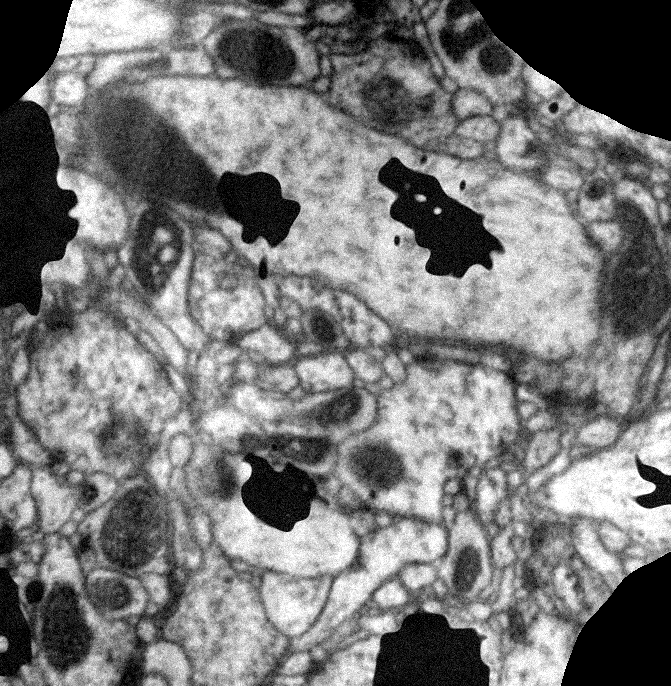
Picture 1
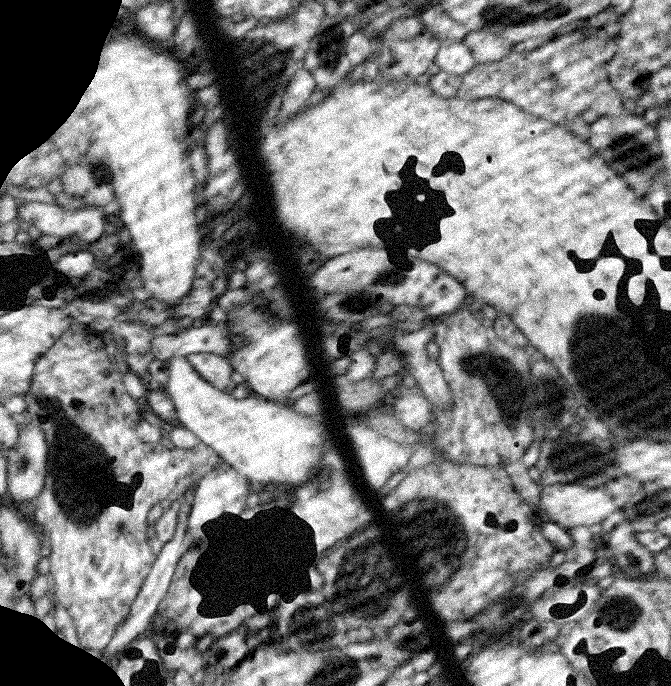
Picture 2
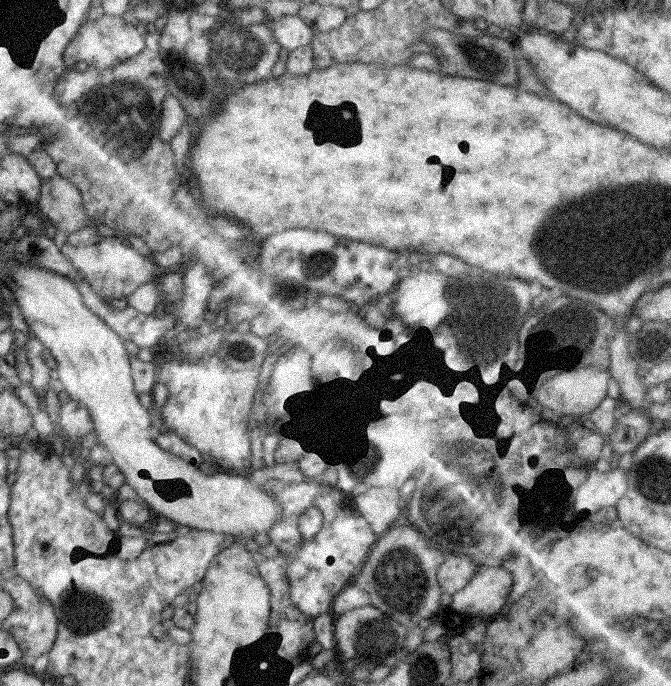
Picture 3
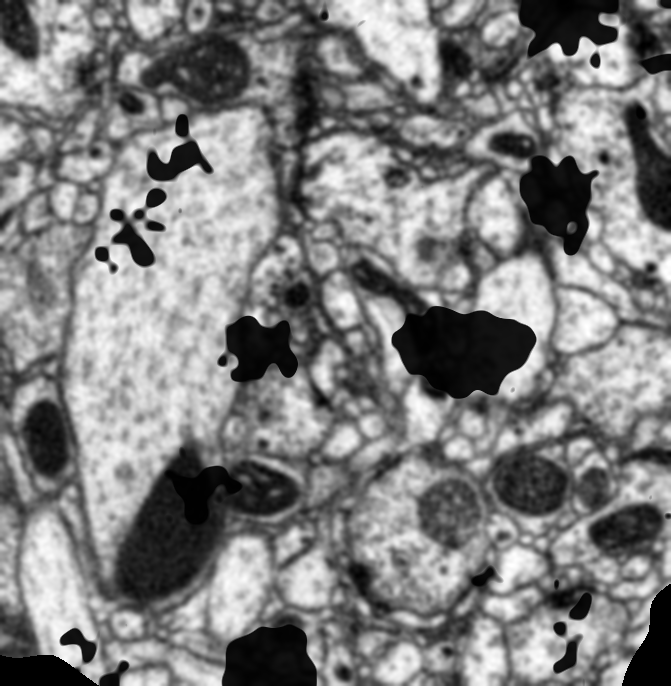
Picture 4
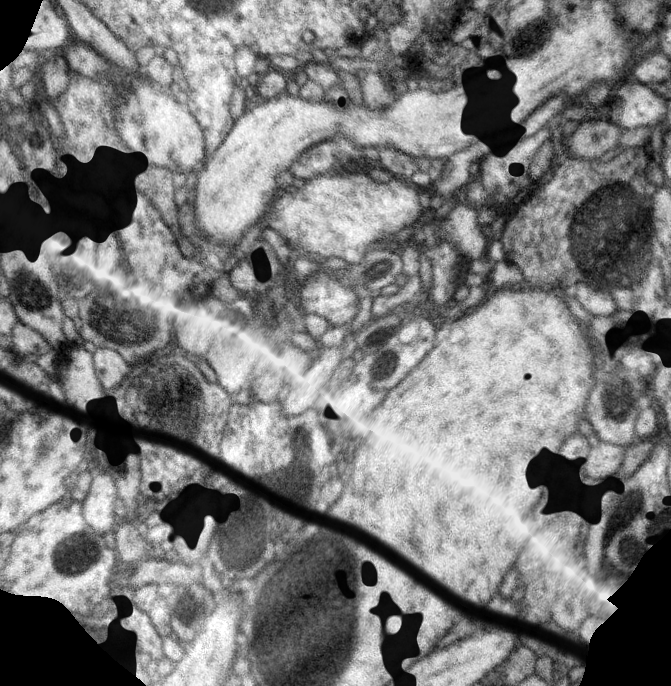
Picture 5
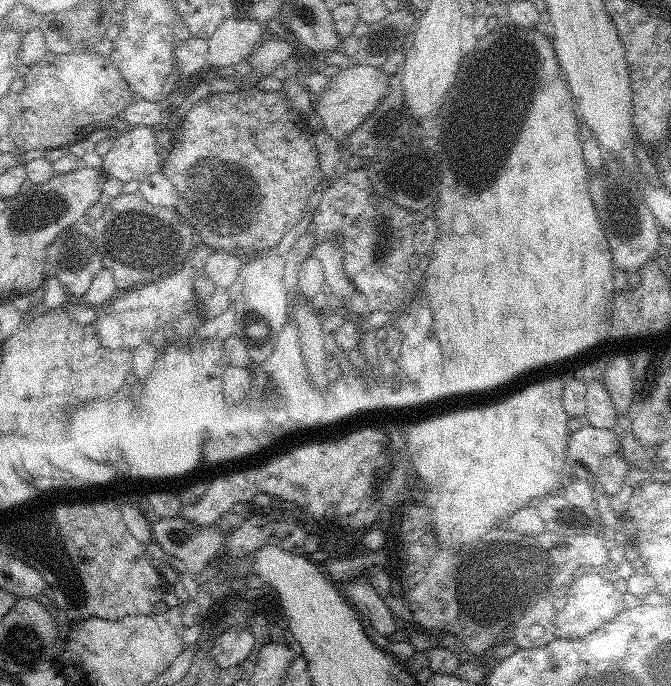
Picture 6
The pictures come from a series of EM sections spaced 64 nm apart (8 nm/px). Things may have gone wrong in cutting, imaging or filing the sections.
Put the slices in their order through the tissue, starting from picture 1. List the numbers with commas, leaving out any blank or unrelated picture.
1, 4, 6, 2, 5, 3

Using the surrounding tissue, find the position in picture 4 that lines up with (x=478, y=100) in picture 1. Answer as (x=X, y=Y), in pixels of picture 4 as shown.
(x=29, y=205)

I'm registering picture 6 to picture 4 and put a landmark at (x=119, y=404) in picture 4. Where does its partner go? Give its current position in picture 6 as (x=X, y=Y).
(x=547, y=244)

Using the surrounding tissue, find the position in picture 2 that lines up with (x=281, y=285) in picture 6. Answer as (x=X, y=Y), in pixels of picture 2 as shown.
(x=390, y=441)

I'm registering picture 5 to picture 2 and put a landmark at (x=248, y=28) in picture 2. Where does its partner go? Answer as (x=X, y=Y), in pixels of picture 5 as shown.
(x=665, y=248)

